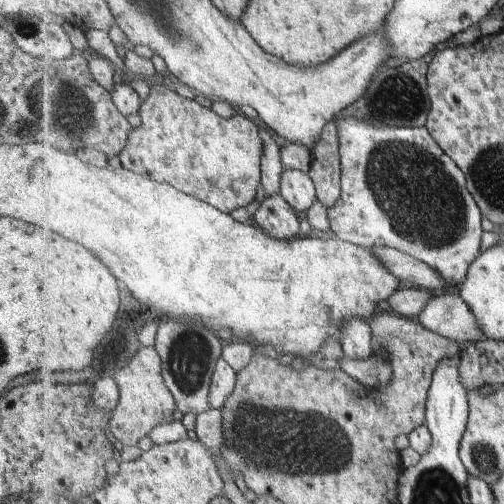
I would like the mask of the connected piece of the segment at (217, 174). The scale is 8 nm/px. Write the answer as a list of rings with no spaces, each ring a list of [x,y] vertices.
[[[161,84],[150,87],[147,98],[142,101],[139,114],[141,124],[133,129],[128,143],[118,156],[121,166],[154,181],[169,183],[181,192],[208,202],[226,213],[249,206],[255,200],[257,188],[262,184],[264,156],[264,140],[258,120],[249,120],[238,111],[232,117],[223,118],[213,108],[201,106],[193,98],[183,98],[175,90]]]

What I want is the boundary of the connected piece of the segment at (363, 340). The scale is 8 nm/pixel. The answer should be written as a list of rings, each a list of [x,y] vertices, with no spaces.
[[[351,319],[342,328],[339,342],[343,354],[355,360],[369,360],[374,354],[373,332],[369,321]]]

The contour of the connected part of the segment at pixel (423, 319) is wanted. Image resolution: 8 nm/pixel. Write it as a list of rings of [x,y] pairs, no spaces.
[[[454,289],[436,292],[417,320],[425,328],[456,340],[461,345],[487,339],[476,314],[459,291]]]

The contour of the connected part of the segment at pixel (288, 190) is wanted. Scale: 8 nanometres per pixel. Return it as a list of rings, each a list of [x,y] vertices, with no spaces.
[[[285,169],[280,183],[280,191],[296,210],[307,210],[317,198],[316,186],[310,171]]]

